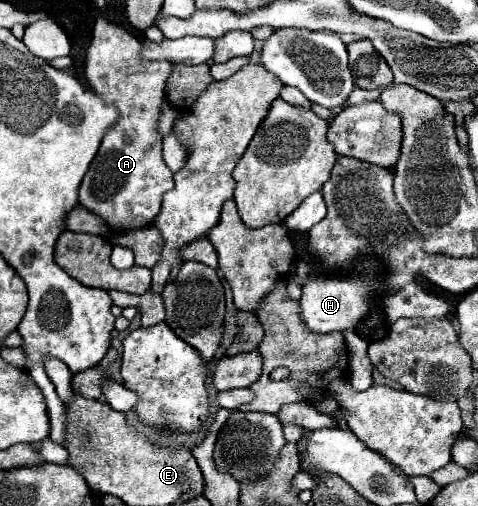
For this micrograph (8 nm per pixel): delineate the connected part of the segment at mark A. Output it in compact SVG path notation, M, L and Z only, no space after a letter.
M105 18L95 22L93 40L87 48L85 76L105 104L117 106L119 120L103 136L101 148L79 188L79 204L97 212L115 232L153 224L161 212L163 194L173 188L171 170L161 156L161 134L157 130L171 62L145 60L141 50L141 40L125 28Z

